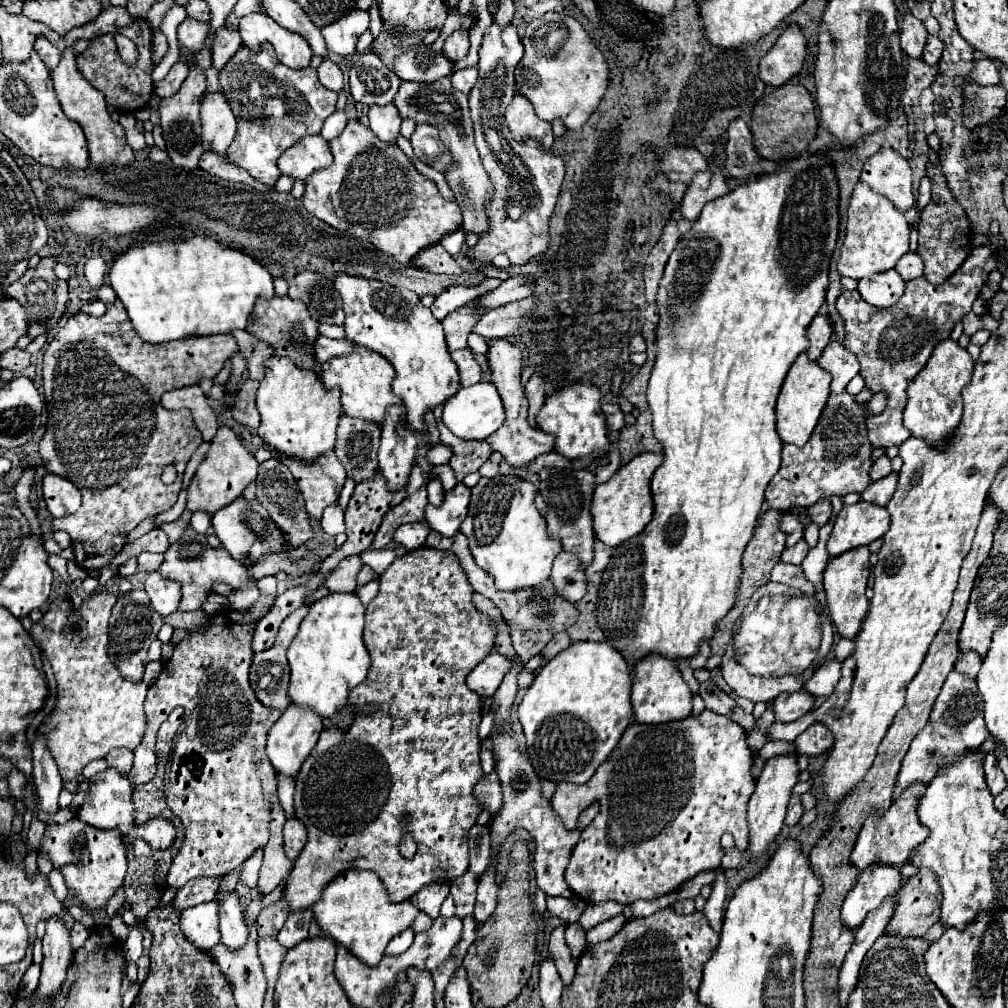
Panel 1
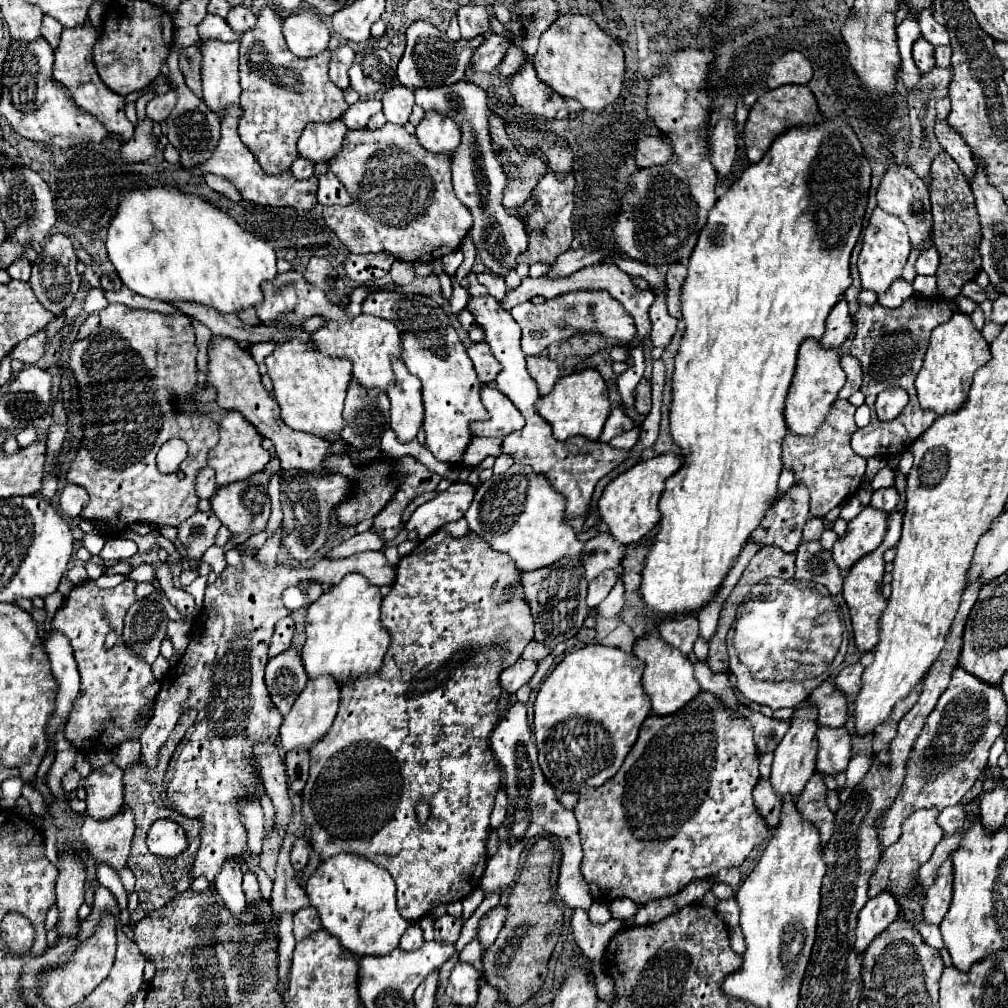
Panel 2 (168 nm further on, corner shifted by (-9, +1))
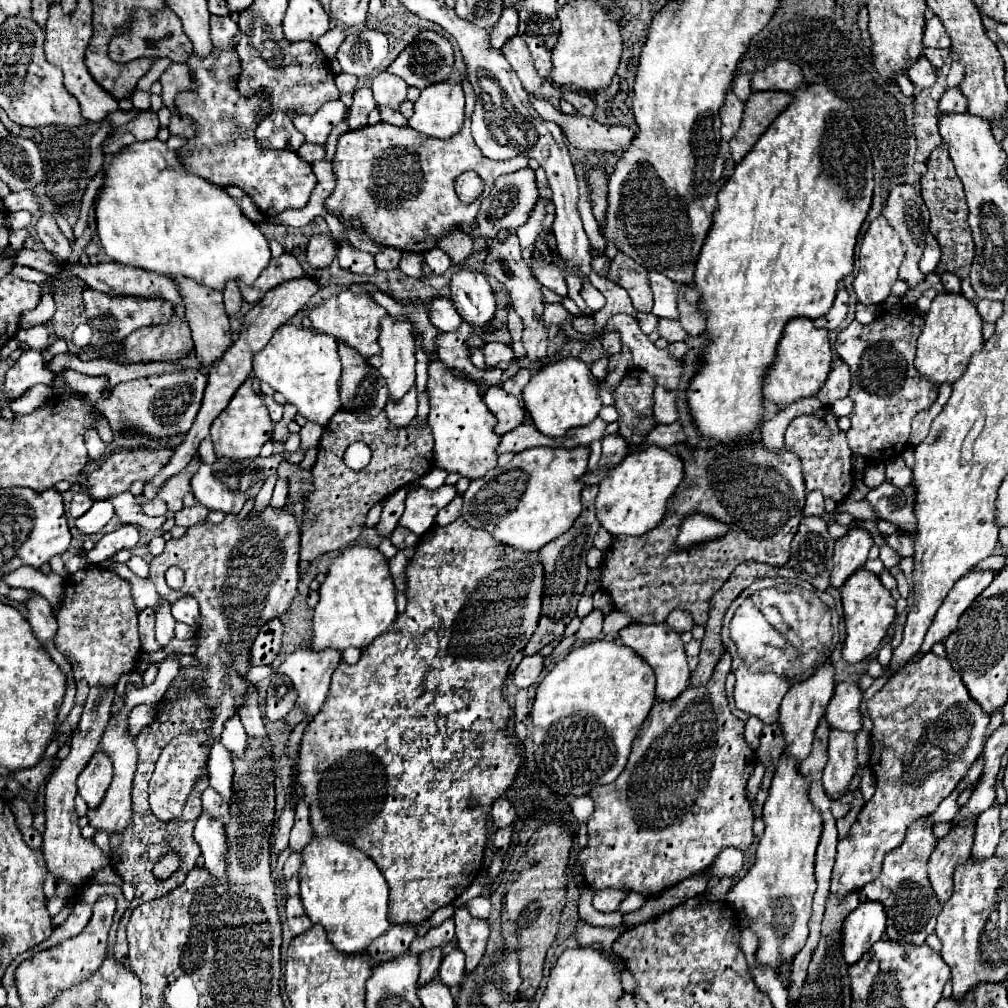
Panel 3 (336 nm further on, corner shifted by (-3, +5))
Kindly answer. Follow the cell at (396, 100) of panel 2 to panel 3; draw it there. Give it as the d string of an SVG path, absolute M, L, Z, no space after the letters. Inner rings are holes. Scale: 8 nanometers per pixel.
M379 72L373 76L371 82L373 96L379 106L389 106L389 108L399 108L399 104L407 98L407 84L405 80L389 74L389 72Z

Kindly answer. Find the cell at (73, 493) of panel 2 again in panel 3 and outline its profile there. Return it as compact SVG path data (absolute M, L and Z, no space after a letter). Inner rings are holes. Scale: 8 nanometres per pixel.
M79 492L79 494L73 496L73 502L71 502L71 516L73 516L73 518L83 516L91 506L93 506L93 498L91 498L89 494L85 494L85 492Z

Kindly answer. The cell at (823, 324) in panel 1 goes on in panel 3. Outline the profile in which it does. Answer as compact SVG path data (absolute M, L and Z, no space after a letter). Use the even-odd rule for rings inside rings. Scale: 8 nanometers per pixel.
M839 288L837 296L835 296L835 302L833 302L833 308L825 316L817 318L817 322L815 322L817 328L835 330L845 320L845 316L847 316L847 300L849 300L847 290L845 288Z

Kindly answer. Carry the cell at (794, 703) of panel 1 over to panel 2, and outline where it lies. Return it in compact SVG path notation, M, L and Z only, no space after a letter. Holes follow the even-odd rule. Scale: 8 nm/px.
M829 680L809 694L807 704L817 708L819 726L843 726L847 720L847 700Z

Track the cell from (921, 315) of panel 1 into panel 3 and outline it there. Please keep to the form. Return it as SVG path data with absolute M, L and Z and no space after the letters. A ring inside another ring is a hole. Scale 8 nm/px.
M905 308L901 316L889 312L871 324L859 324L855 320L837 334L835 350L851 372L849 398L853 400L853 412L849 414L851 430L847 432L847 442L853 452L867 460L887 462L899 456L909 442L913 416L937 400L939 390L919 376L913 366L915 344L921 330L923 316L917 314L915 308Z

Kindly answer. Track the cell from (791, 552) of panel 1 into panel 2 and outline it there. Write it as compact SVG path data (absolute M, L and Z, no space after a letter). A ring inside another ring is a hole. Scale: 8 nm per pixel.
M811 518L807 524L805 524L805 530L803 530L803 540L805 542L813 542L813 540L819 540L821 532L825 530L823 522L819 518Z

